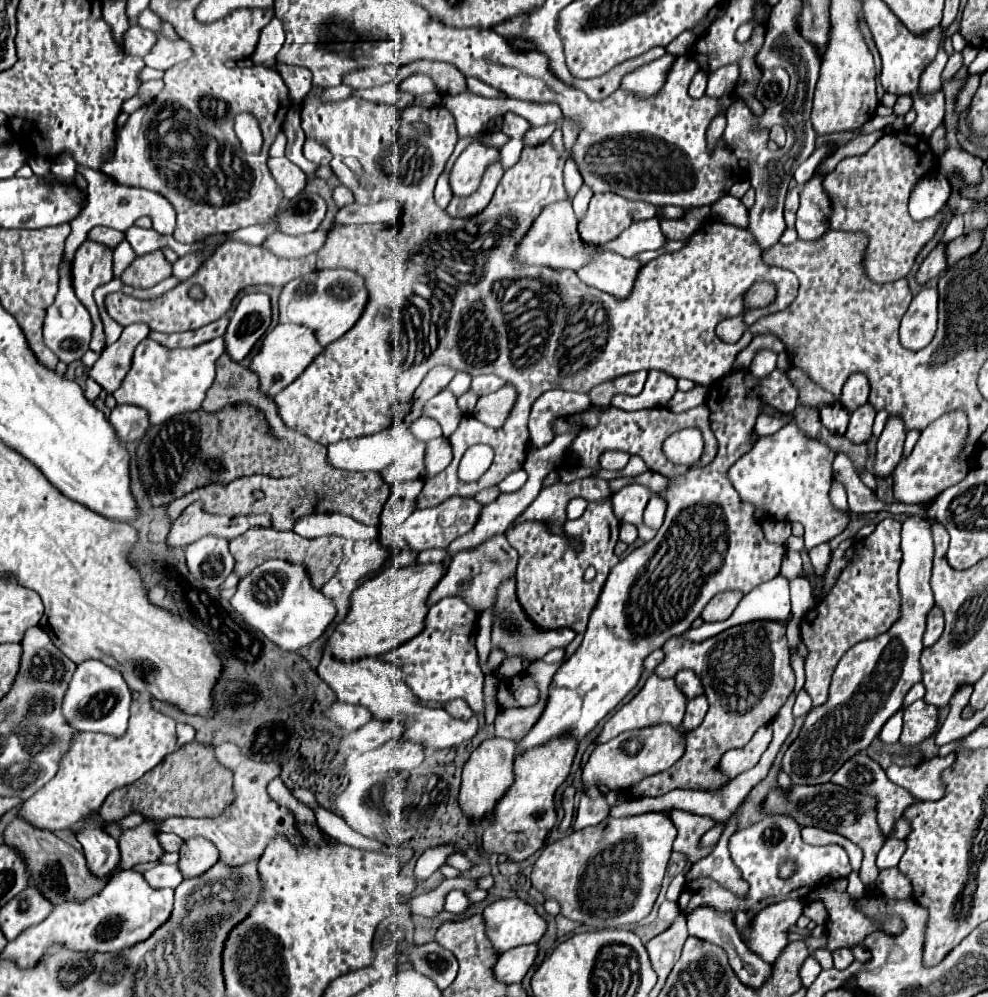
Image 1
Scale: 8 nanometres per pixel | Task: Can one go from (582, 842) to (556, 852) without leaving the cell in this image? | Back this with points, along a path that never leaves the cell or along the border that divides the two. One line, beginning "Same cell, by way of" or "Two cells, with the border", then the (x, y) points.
Same cell, by way of (577, 859)

